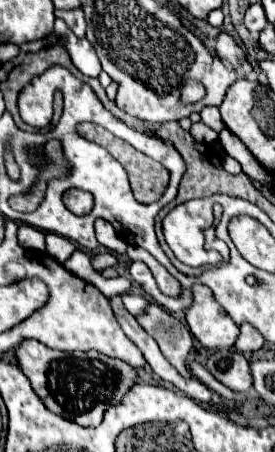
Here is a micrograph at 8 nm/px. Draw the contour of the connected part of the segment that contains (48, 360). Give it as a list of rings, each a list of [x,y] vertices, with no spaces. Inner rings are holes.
[[[25,340],[17,348],[17,360],[43,404],[51,412],[81,426],[99,426],[105,410],[113,406],[113,402],[119,404],[127,390],[137,382],[137,372],[133,372],[127,362],[109,358],[97,350],[61,352],[47,348],[37,340]]]

